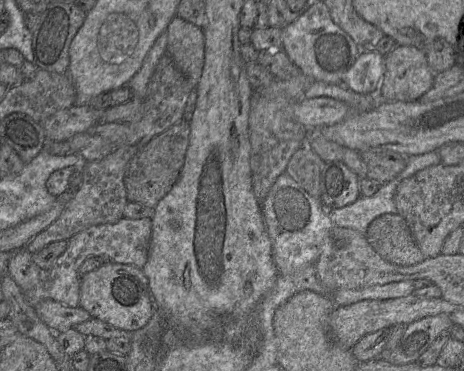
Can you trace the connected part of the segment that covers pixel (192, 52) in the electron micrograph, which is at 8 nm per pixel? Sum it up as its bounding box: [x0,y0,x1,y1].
[166,16,204,89]

